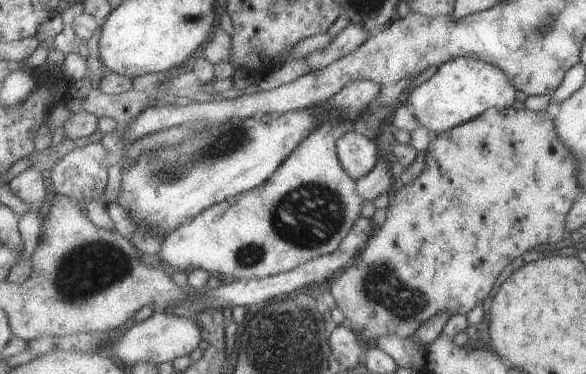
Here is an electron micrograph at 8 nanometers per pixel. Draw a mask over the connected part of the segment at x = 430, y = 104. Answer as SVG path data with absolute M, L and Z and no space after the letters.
M457 57L444 62L430 79L415 87L408 96L403 97L403 100L413 110L418 124L425 126L433 135L469 122L490 108L502 109L513 106L517 102L517 90L510 76L507 76L499 65L473 57Z

